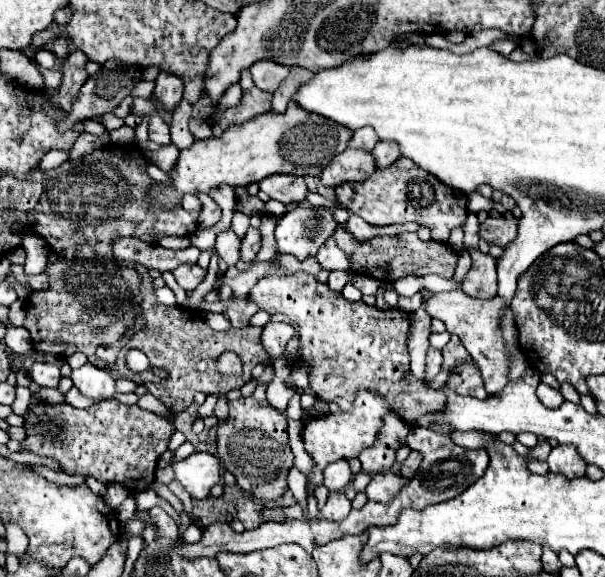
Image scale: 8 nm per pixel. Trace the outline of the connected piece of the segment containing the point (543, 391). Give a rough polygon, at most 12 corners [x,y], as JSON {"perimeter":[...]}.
{"perimeter":[[537,386],[537,398],[547,408],[557,408],[563,402],[561,392]]}

